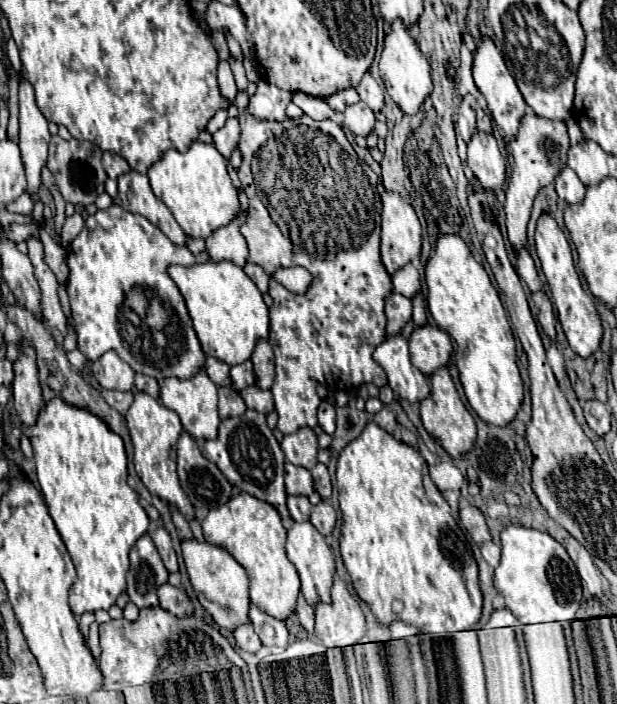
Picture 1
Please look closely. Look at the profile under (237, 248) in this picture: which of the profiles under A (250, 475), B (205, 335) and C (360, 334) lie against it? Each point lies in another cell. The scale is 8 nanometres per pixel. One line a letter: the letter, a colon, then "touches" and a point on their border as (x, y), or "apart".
A: apart
B: touches (227, 260)
C: touches (243, 236)

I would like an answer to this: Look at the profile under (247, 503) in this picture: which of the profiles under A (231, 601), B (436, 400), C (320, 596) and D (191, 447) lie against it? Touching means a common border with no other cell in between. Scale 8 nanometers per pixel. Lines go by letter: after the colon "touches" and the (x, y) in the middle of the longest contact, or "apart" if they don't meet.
A: touches (238, 562)
B: apart
C: touches (291, 562)
D: touches (224, 503)

